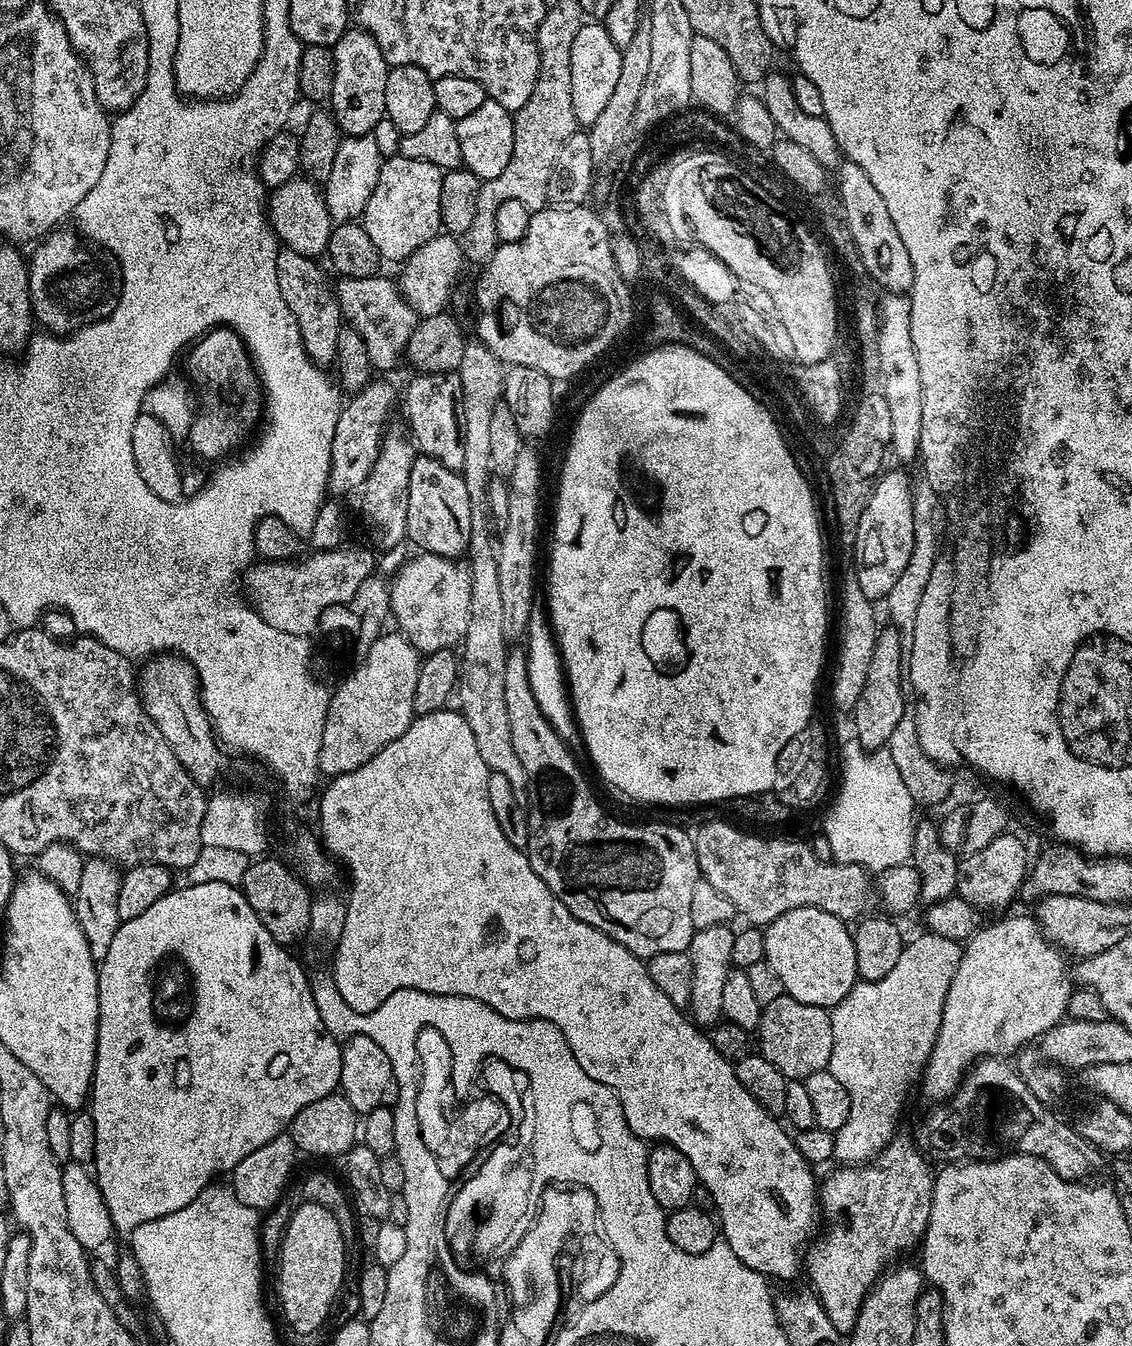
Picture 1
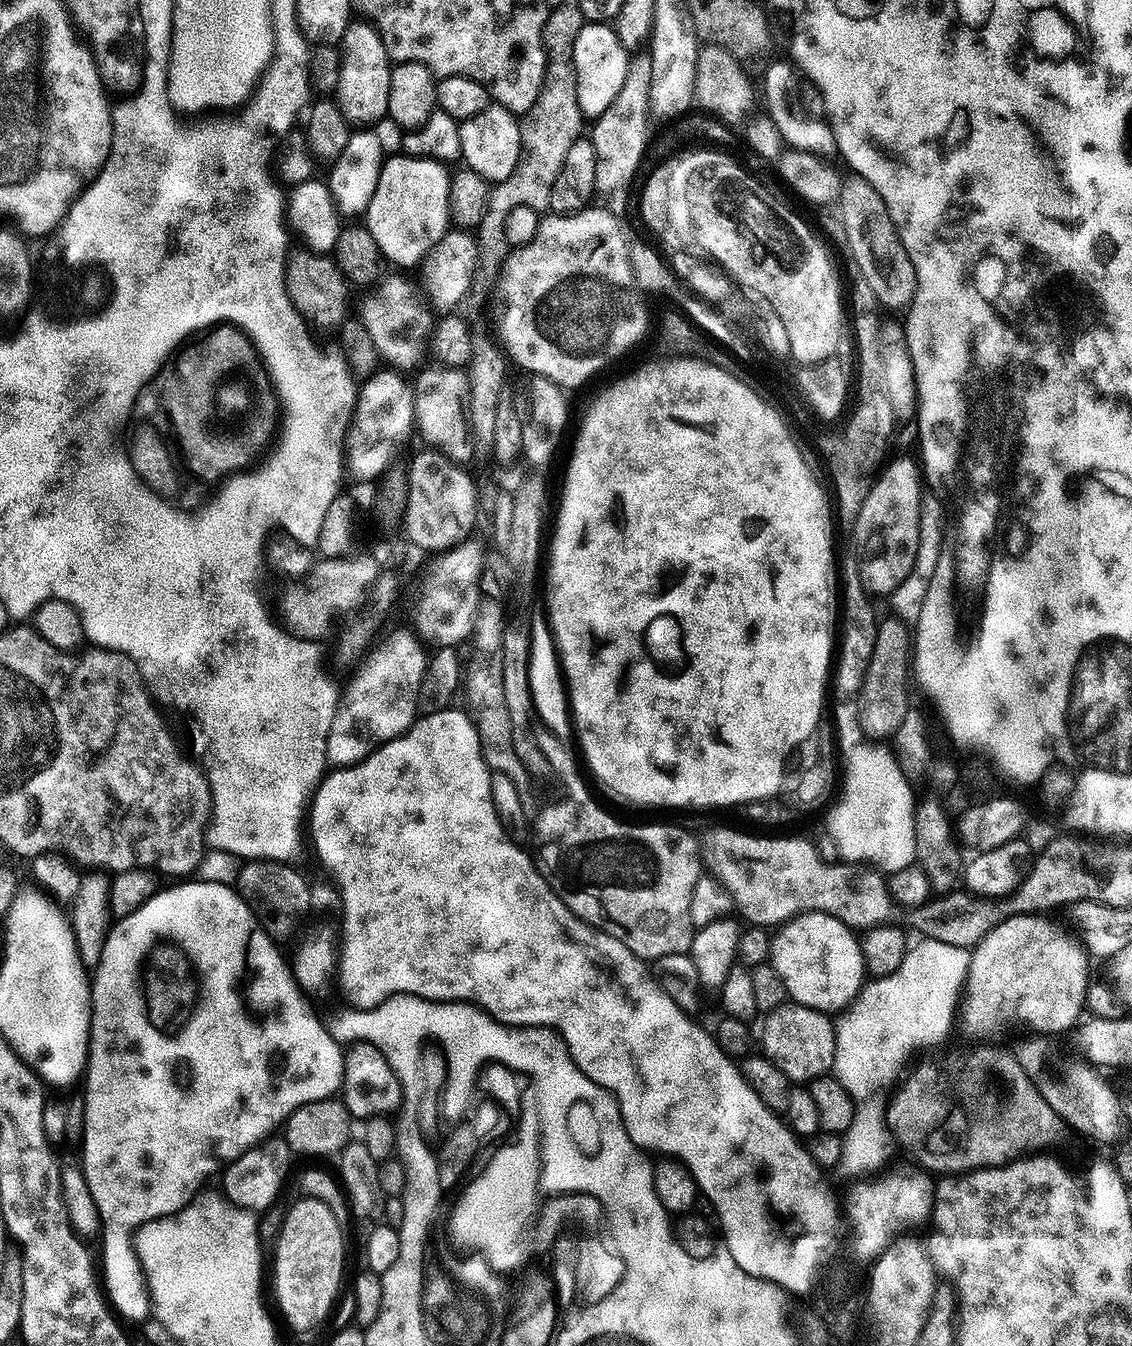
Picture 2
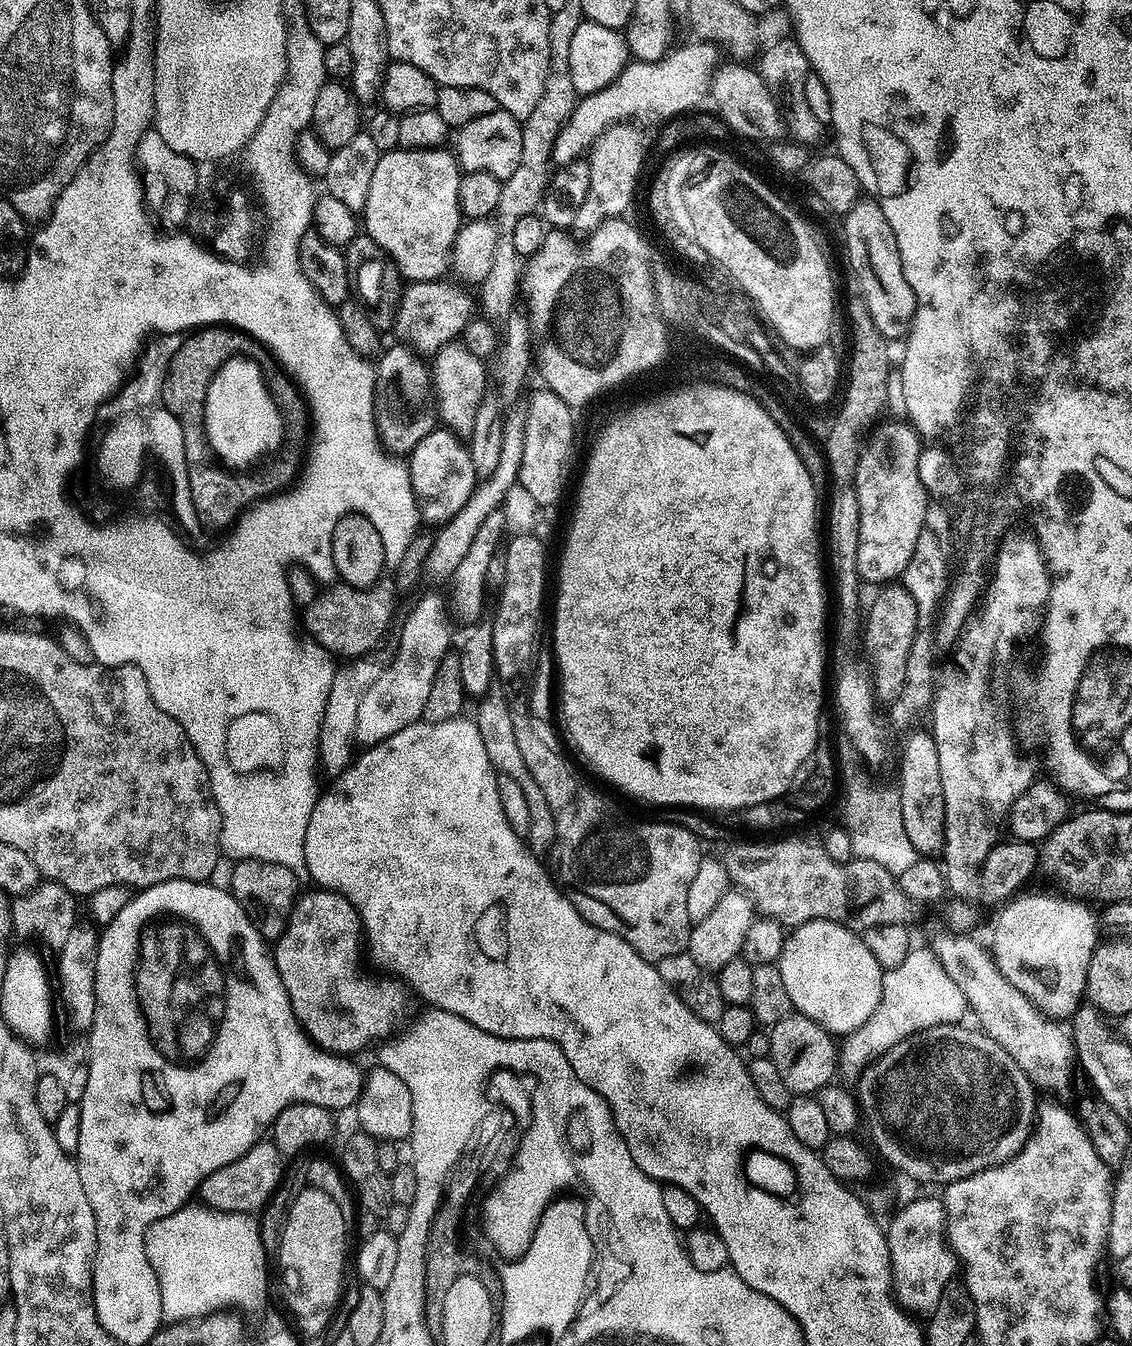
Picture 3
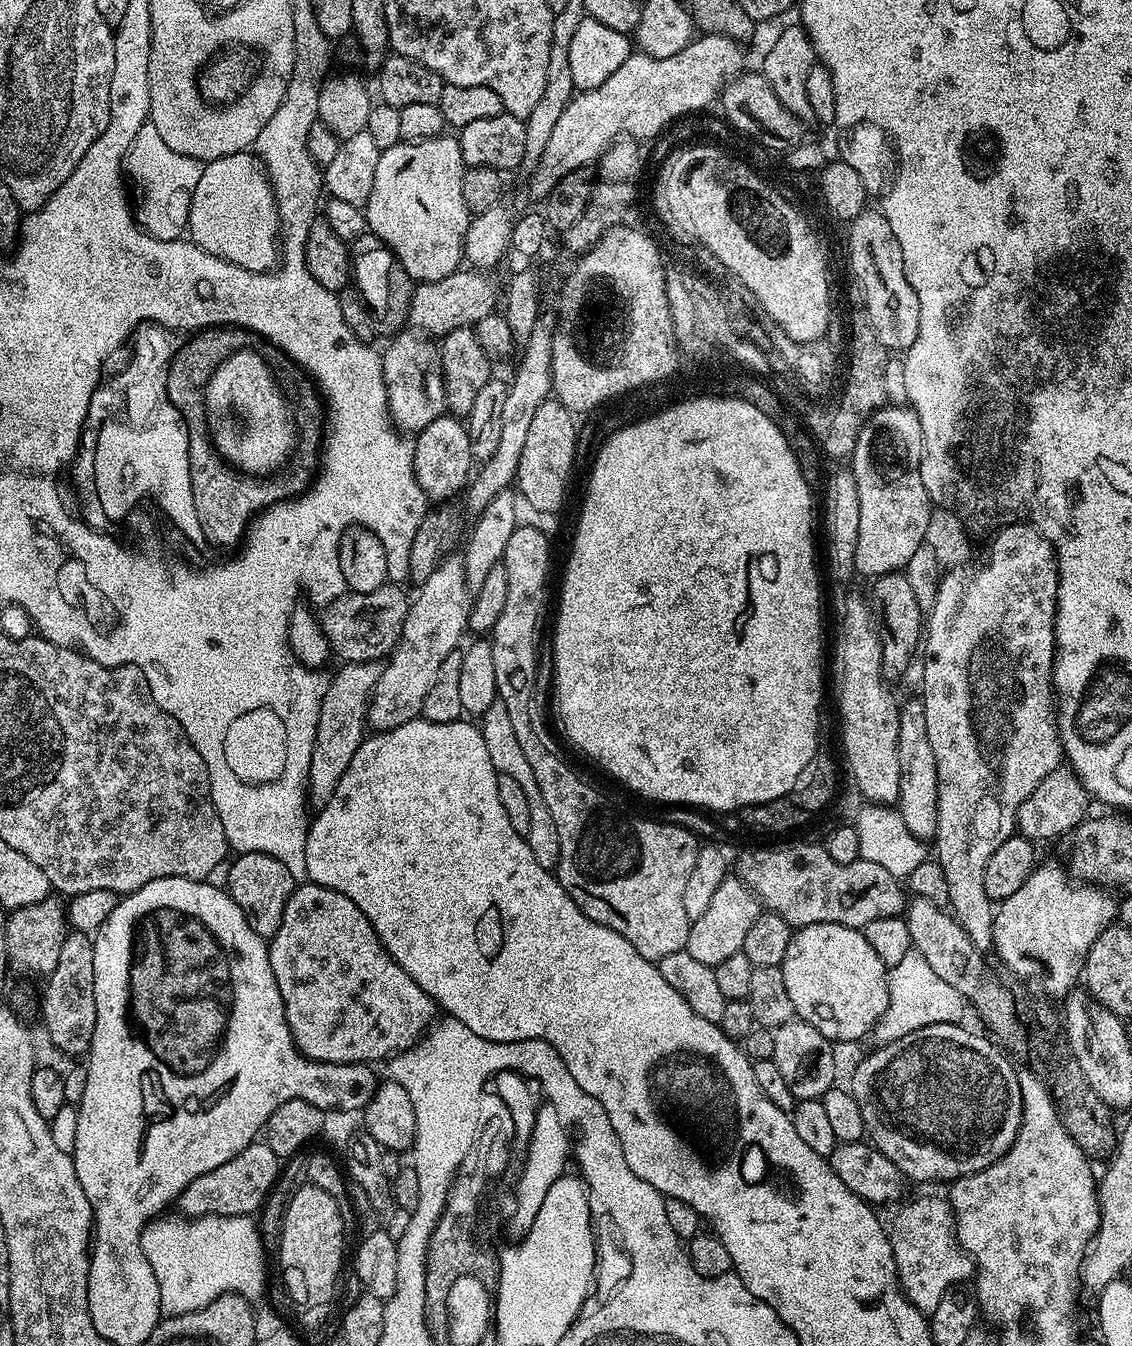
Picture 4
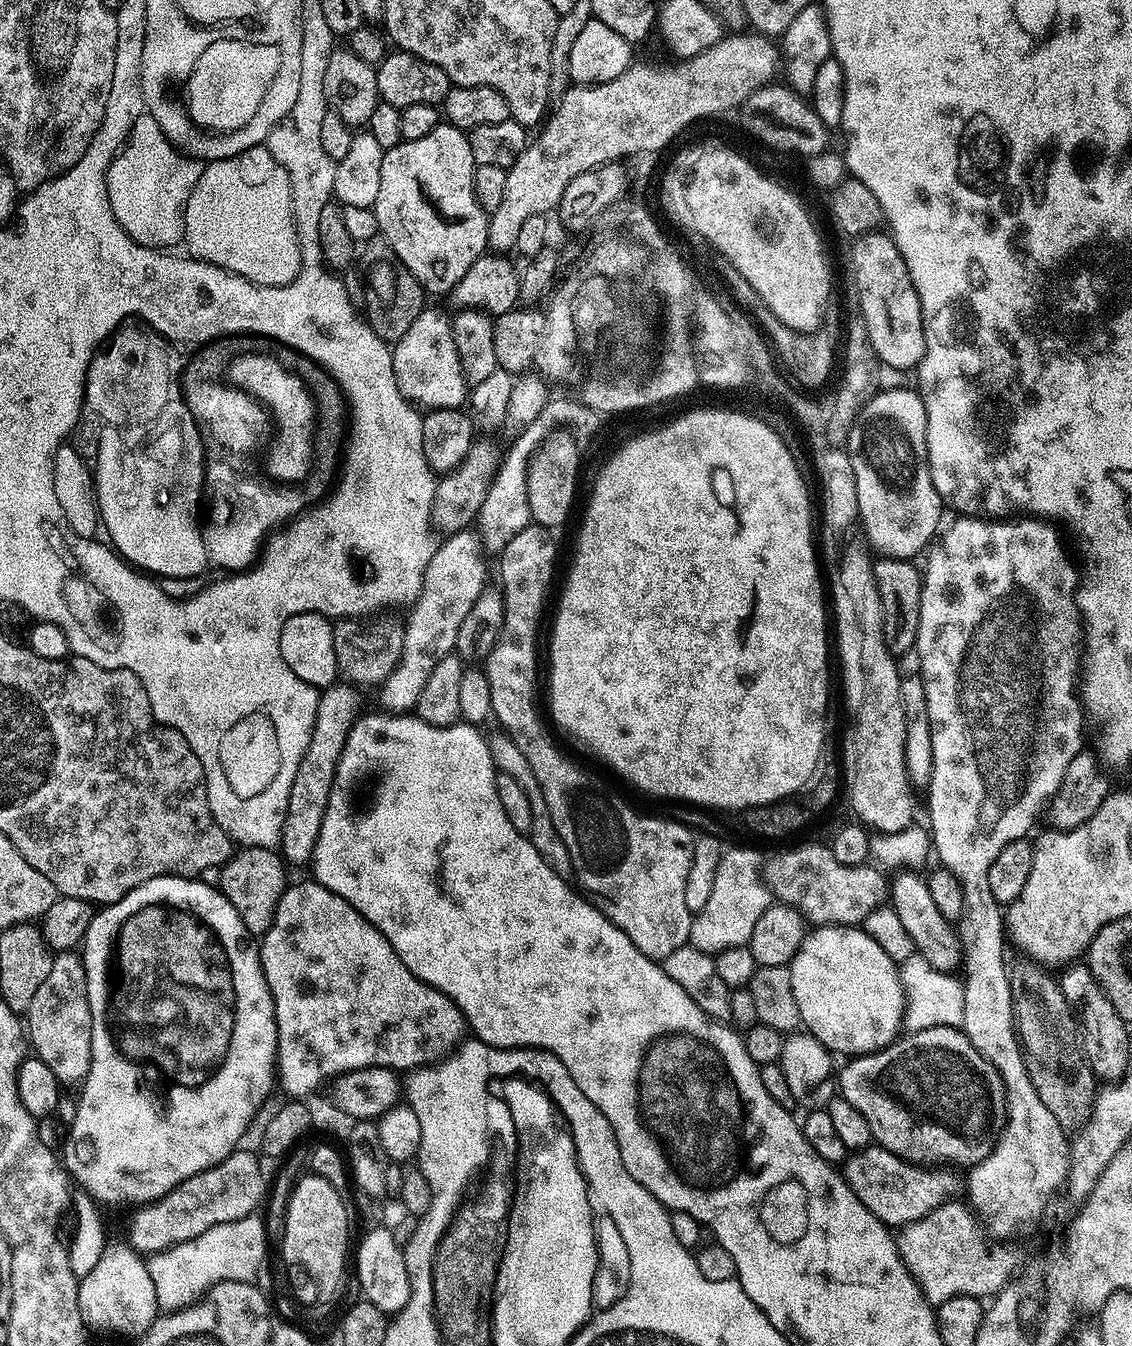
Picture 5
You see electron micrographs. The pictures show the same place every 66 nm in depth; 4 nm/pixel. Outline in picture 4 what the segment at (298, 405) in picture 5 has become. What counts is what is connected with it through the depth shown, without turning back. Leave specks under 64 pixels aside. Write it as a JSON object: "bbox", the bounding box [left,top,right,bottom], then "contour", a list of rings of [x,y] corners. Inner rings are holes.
{"bbox":[204,350,295,478],"contour":[[[244,350],[232,354],[218,366],[204,391],[207,415],[213,421],[224,420],[228,414],[236,414],[244,422],[244,425],[220,424],[217,428],[215,426],[212,441],[218,455],[236,470],[258,478],[266,478],[277,473],[287,463],[290,453],[295,449],[295,425],[292,412],[277,385],[279,383],[276,376],[258,352]]]}

